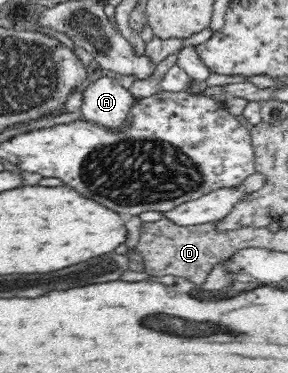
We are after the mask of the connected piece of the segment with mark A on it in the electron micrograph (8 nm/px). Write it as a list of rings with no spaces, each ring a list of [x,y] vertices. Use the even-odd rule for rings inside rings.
[[[102,76],[81,91],[80,112],[85,120],[117,128],[127,118],[134,96],[116,78]]]

